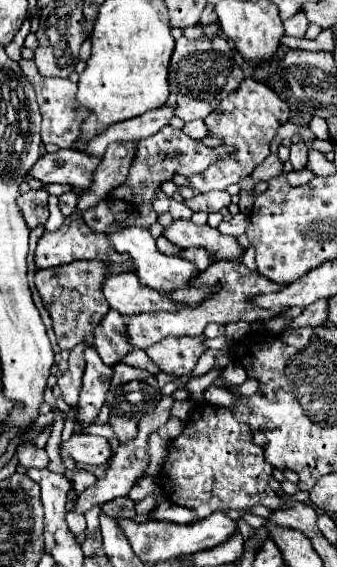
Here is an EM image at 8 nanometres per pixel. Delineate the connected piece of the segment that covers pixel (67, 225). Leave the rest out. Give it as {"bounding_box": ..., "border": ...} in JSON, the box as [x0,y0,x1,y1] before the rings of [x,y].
{"bounding_box":[35,215,131,269],"border":[[[71,215],[65,219],[65,223],[49,233],[45,231],[43,237],[39,239],[37,243],[37,251],[35,251],[35,263],[37,263],[37,269],[47,269],[47,267],[57,267],[57,265],[63,265],[63,263],[71,263],[73,259],[101,259],[101,261],[109,261],[109,263],[127,263],[131,261],[129,255],[123,255],[123,253],[117,253],[111,243],[107,241],[107,235],[105,233],[97,233],[97,231],[91,231],[87,227],[87,223],[79,217],[79,215]]]}

